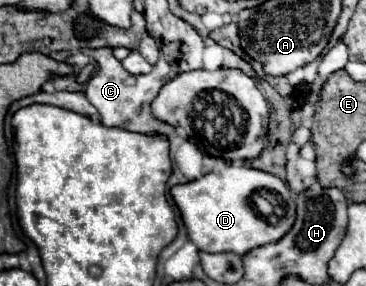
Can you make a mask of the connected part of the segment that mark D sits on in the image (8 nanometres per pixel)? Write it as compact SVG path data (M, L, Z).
M233 164L227 166L221 174L205 174L199 180L173 186L171 196L181 212L189 240L201 252L233 252L245 256L253 248L279 242L291 230L295 220L295 204L291 200L287 200L289 208L277 224L269 224L267 220L263 220L249 202L251 194L259 188L277 190L281 196L291 196L289 186L281 178L255 168Z

